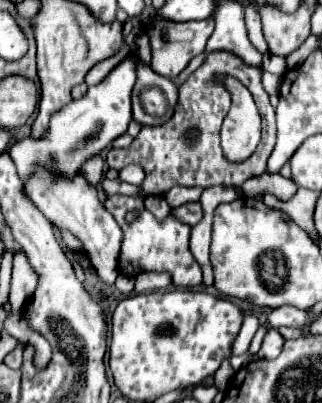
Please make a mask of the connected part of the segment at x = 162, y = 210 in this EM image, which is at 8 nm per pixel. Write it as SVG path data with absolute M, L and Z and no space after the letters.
M151 195L146 197L144 201L145 208L154 214L159 221L164 220L171 211L171 208L163 198L163 196Z

